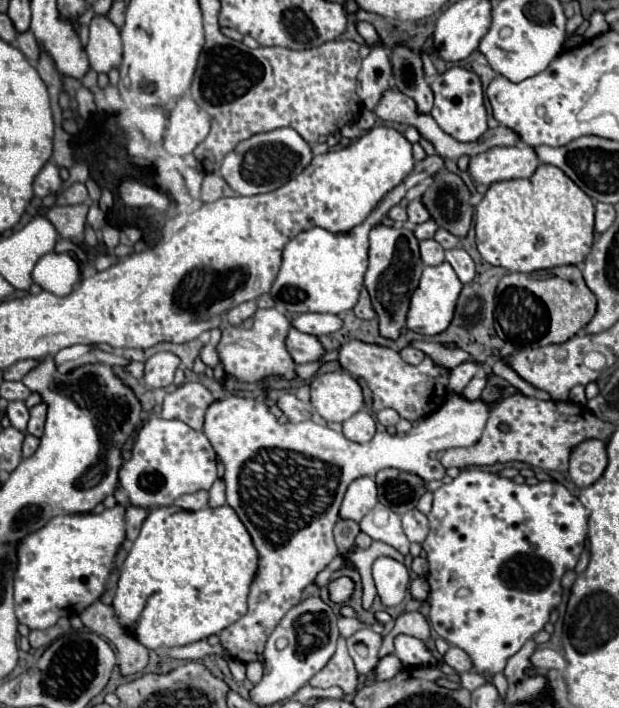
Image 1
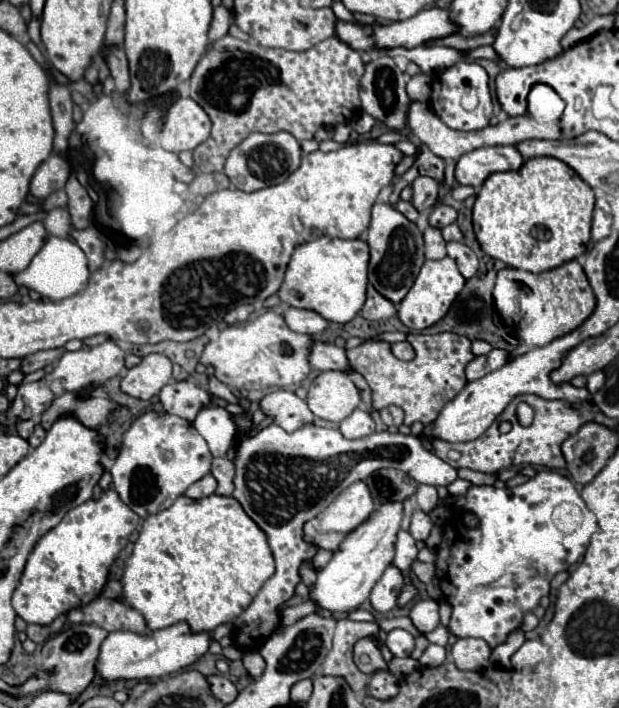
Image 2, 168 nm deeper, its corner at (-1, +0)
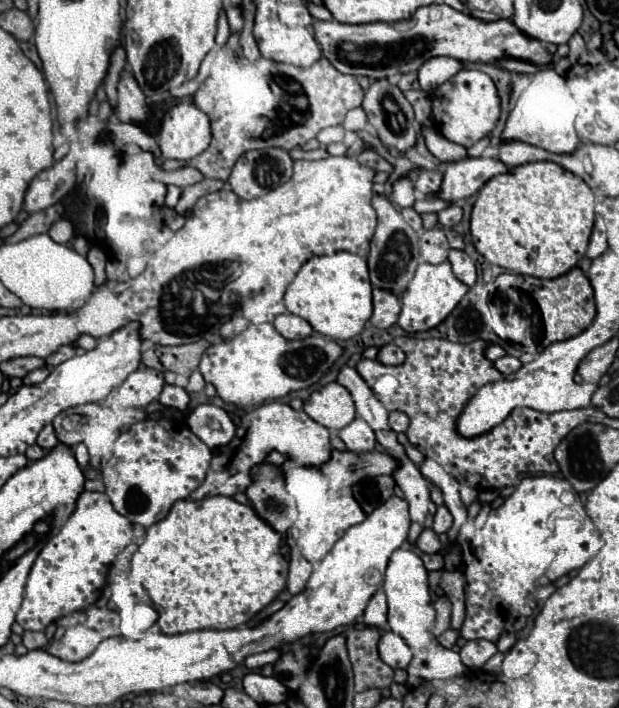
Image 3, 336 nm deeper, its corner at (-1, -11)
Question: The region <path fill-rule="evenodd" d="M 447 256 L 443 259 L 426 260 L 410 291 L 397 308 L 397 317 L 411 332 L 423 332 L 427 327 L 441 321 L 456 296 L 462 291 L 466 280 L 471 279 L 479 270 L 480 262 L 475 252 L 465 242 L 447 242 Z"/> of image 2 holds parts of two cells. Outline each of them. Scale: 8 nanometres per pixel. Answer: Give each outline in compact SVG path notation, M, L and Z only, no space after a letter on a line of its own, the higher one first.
M447 242L447 256L450 257L458 266L458 271L464 279L468 280L476 275L479 270L480 262L475 252L465 242Z
M446 256L443 259L426 260L422 269L419 269L418 276L414 280L410 291L402 302L399 303L397 308L397 317L406 328L411 332L423 332L427 327L435 325L438 321L441 321L452 302L455 301L456 296L462 291L466 279L462 277L458 266L450 257Z

